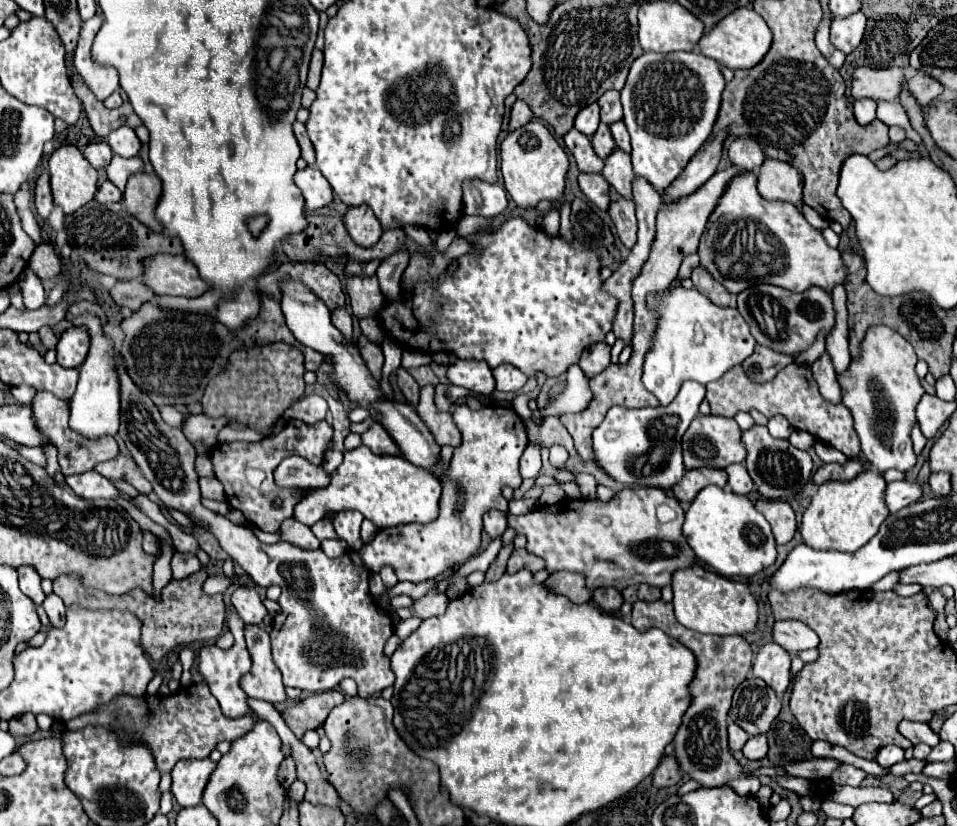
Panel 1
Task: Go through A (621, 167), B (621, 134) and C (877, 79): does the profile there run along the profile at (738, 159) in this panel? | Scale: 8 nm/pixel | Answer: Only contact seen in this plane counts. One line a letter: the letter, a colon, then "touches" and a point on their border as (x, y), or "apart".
A: apart
B: apart
C: apart

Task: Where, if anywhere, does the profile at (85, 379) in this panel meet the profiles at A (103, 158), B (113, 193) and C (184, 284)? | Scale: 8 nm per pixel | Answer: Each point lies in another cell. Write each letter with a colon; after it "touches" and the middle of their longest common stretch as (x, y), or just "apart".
A: apart
B: apart
C: apart

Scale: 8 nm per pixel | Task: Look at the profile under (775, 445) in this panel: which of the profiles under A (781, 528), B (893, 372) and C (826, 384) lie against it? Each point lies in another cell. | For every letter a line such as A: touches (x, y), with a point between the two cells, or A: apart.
A: touches (773, 499)
B: apart
C: apart

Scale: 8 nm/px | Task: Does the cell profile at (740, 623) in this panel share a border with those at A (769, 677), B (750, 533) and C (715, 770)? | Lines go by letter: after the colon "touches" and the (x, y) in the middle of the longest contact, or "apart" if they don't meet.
A: apart
B: touches (720, 574)
C: touches (695, 630)

